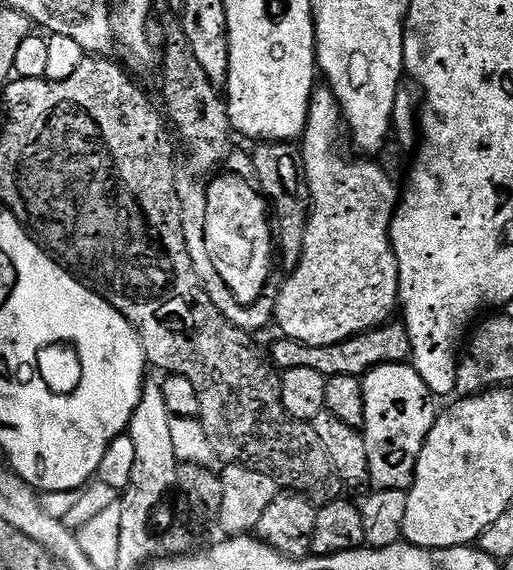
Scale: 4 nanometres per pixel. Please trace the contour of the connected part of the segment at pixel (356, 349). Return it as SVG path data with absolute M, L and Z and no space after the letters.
M391 318L378 328L356 334L344 342L336 342L327 348L317 348L301 344L299 340L278 338L268 351L268 359L275 368L285 370L296 366L309 366L324 374L327 378L348 374L349 376L365 377L373 368L385 364L404 364L412 357L412 338L408 334L405 323L401 319Z

